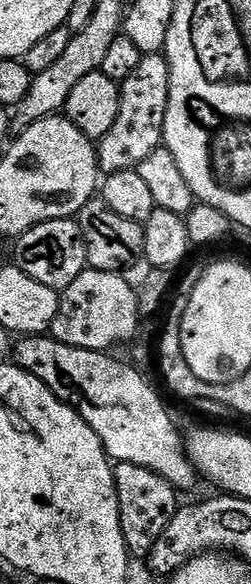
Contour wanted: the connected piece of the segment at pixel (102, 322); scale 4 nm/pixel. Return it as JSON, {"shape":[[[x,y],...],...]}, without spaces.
{"shape":[[[84,269],[60,294],[59,312],[50,329],[55,342],[90,351],[110,352],[126,339],[136,338],[141,322],[139,291],[131,288],[127,277],[118,271]]]}

